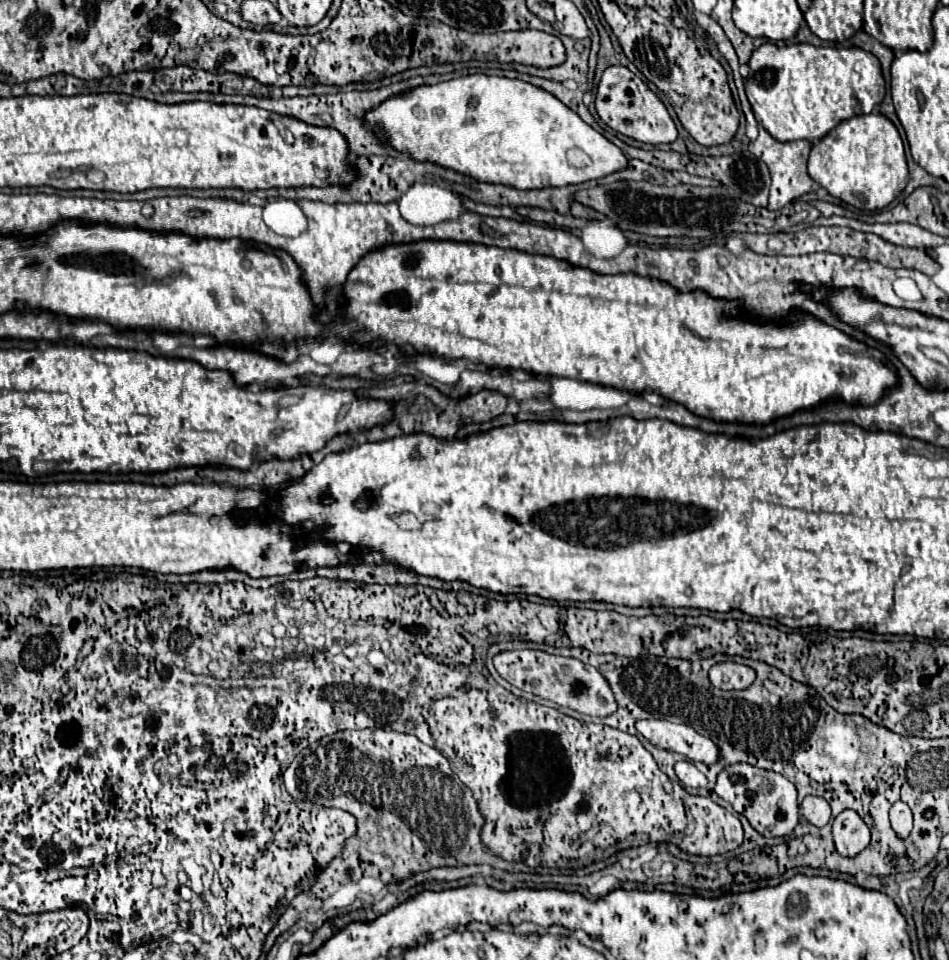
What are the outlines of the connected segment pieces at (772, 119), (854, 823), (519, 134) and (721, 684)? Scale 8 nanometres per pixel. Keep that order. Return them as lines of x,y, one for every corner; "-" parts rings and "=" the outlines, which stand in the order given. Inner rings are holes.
764,43
750,57
746,97
756,121
778,141
816,141
840,121
870,113
882,103
886,83
880,61
858,47
816,47
810,43
=
850,809
842,811
832,821
832,833
834,833
836,851
842,857
856,857
870,843
870,829
858,817
858,813
850,811
=
464,75
436,85
420,85
400,95
384,99
364,115
368,127
380,131
380,139
388,139
388,145
400,153
406,153
416,161
430,161
456,173
468,175
482,183
502,183
514,189
544,189
578,185
590,179
606,177
626,167
628,157
606,137
586,125
572,109
568,109
552,93
530,85
522,79
508,79
496,75
-
568,151
582,151
590,163
574,167
568,161
=
732,661
726,663
716,663
710,669
710,683
718,689
724,691
742,691
748,689
756,679
754,669
746,667
746,665
738,665

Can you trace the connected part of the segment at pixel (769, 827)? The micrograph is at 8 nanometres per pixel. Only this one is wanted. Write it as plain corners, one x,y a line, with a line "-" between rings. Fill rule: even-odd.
748,763
730,765
718,775
714,791
724,801
728,801
736,813
744,815
750,825
764,837
786,837
798,825
800,805
796,799
796,787
780,773
758,769

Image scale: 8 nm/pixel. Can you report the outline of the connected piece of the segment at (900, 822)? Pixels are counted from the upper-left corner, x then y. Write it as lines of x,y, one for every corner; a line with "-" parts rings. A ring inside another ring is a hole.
896,801
890,809
890,825
900,839
906,839
912,831
912,811
906,803

